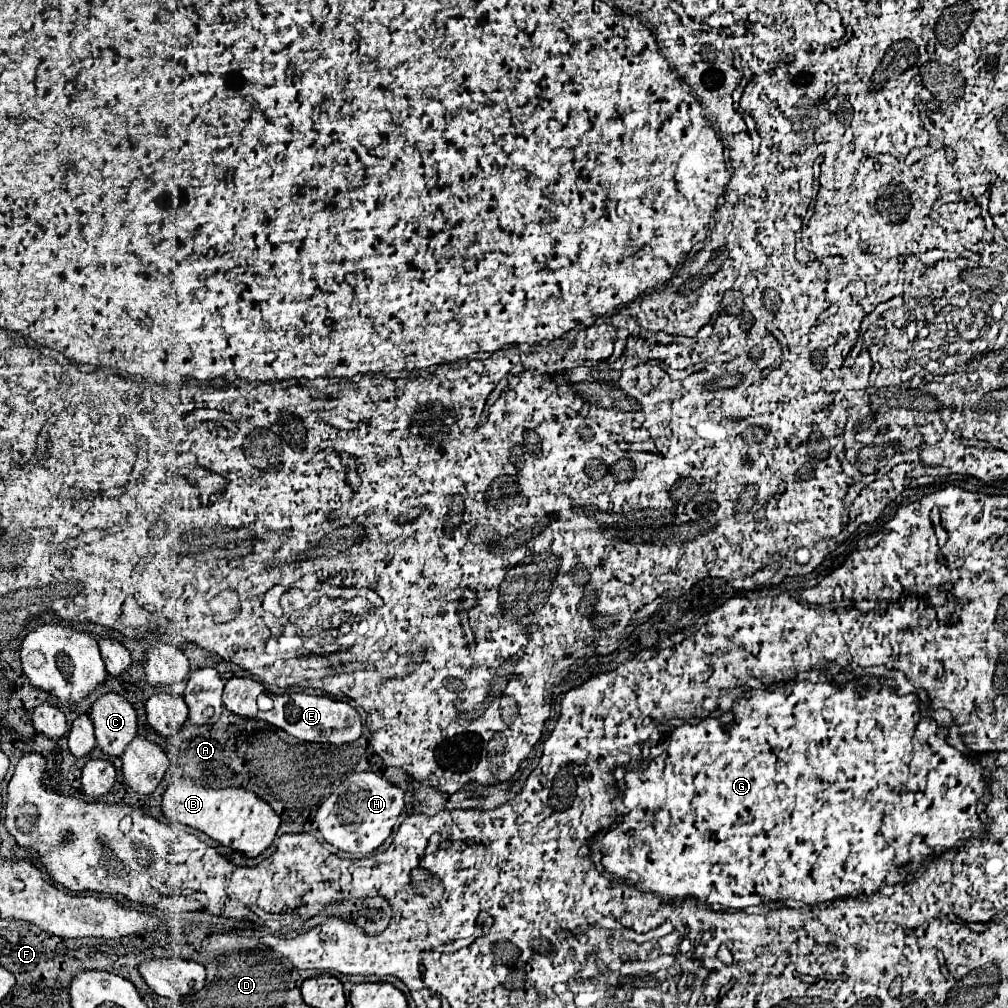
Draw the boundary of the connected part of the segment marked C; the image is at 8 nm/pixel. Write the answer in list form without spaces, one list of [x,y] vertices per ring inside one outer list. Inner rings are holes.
[[[110,691],[92,703],[90,711],[98,747],[110,755],[120,757],[124,747],[136,735],[136,709],[120,693]]]

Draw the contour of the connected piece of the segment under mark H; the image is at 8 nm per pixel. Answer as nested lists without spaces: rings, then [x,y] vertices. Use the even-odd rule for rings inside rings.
[[[360,771],[350,773],[336,791],[318,805],[316,811],[316,823],[326,843],[330,843],[336,849],[354,853],[354,855],[368,855],[374,849],[378,849],[388,835],[392,833],[392,827],[398,823],[398,815],[404,809],[404,791],[398,785],[392,785],[386,781],[380,773],[374,771]]]

